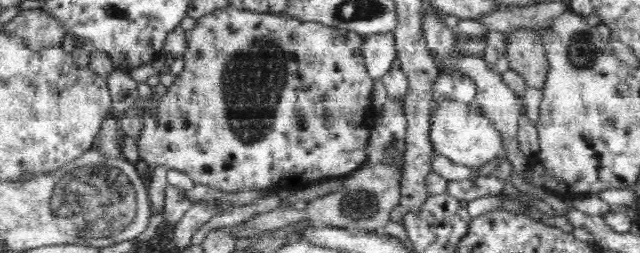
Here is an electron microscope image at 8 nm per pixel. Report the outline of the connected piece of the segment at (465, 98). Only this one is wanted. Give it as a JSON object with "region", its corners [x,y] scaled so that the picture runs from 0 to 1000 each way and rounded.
{"region":[[[686,281],[680,320],[673,332],[673,360],[678,379],[678,415],[684,395],[692,391],[706,391],[716,407],[734,415],[742,403],[747,375],[741,312],[730,292],[716,304],[700,281]]]}

